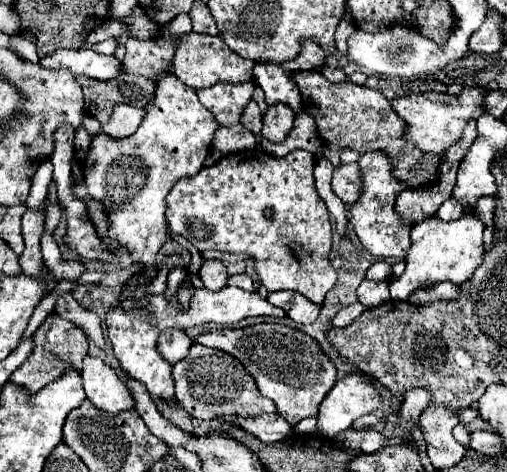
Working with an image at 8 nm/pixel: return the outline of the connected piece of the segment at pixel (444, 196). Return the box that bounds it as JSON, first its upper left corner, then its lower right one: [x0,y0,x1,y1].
[395,120,477,226]

